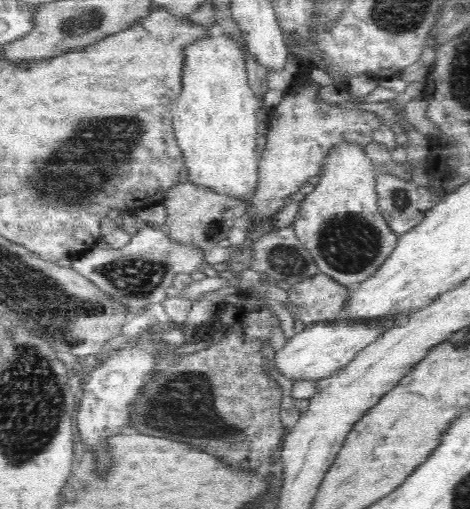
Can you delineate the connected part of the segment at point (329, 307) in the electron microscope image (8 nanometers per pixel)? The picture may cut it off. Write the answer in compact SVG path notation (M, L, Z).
M323 273L288 289L288 300L297 307L298 319L306 326L341 320L349 296L346 286Z

